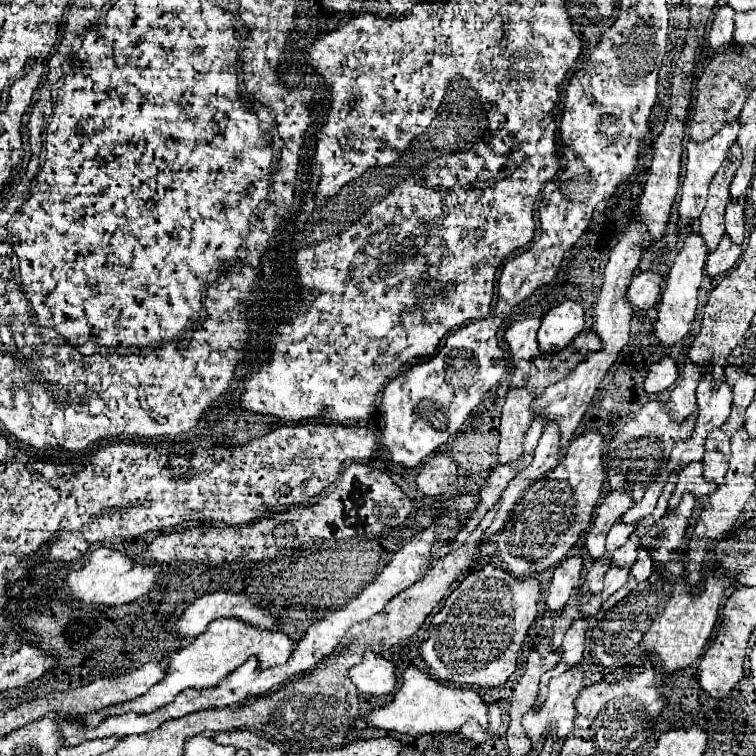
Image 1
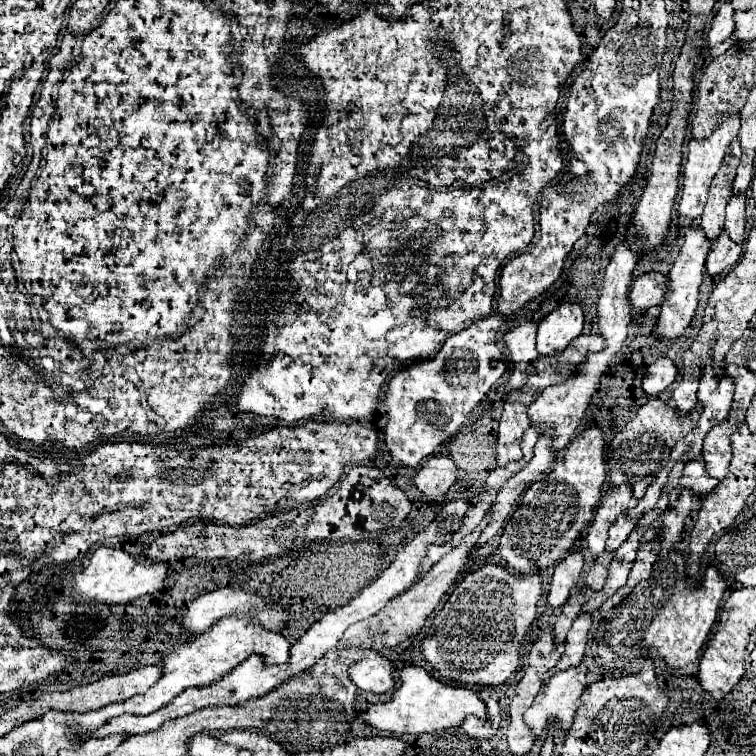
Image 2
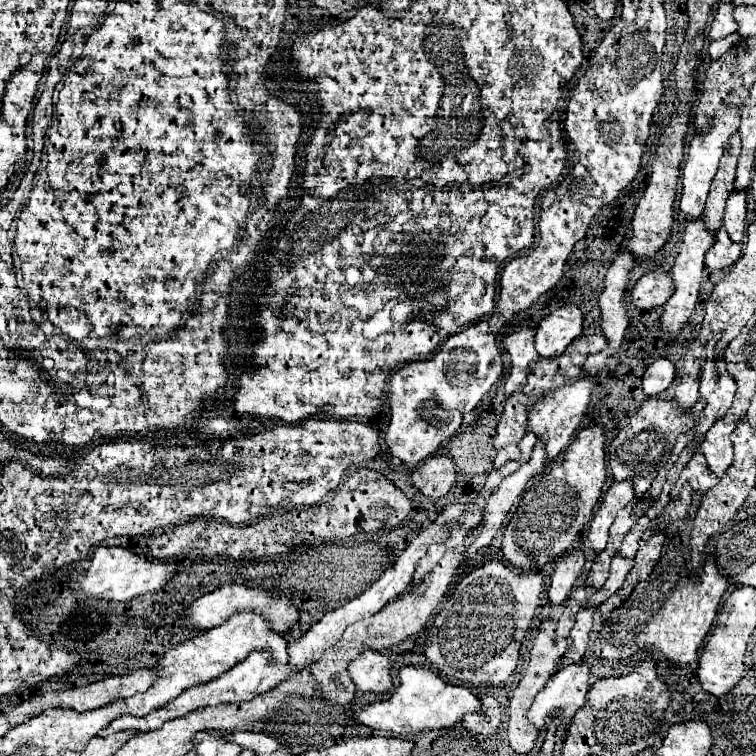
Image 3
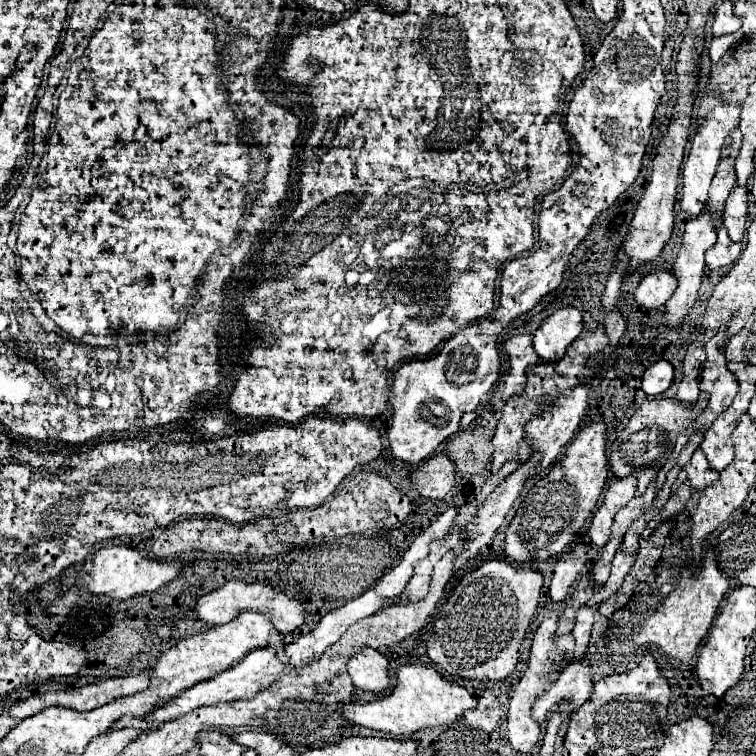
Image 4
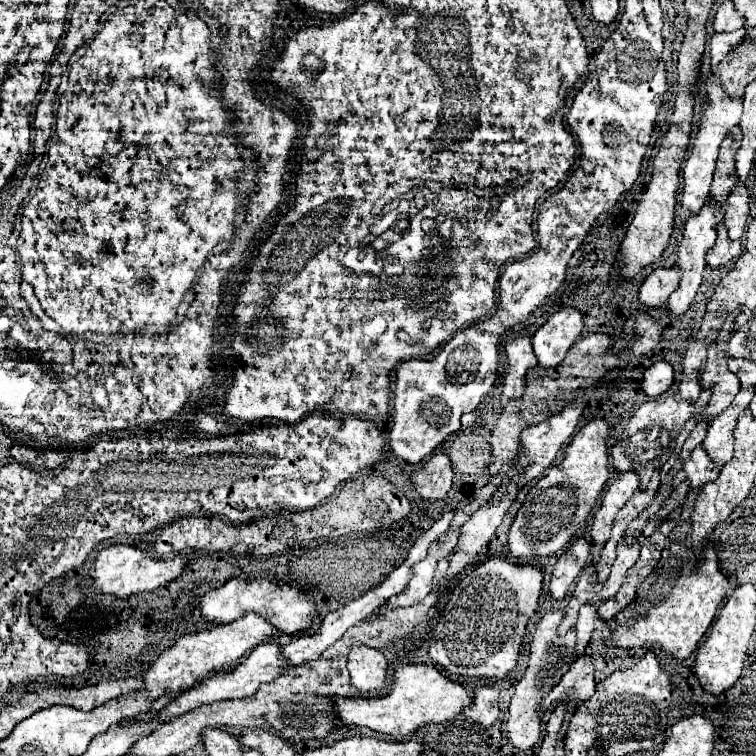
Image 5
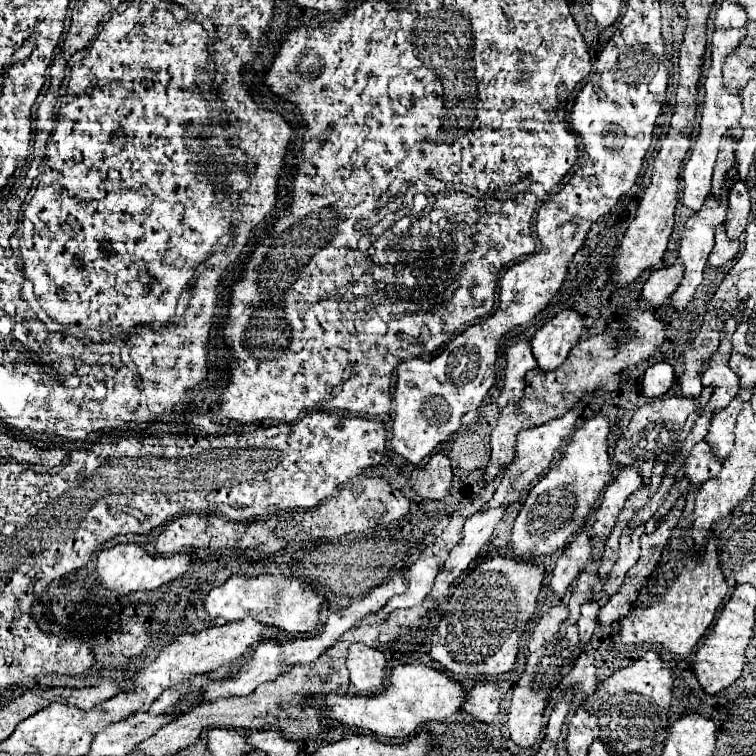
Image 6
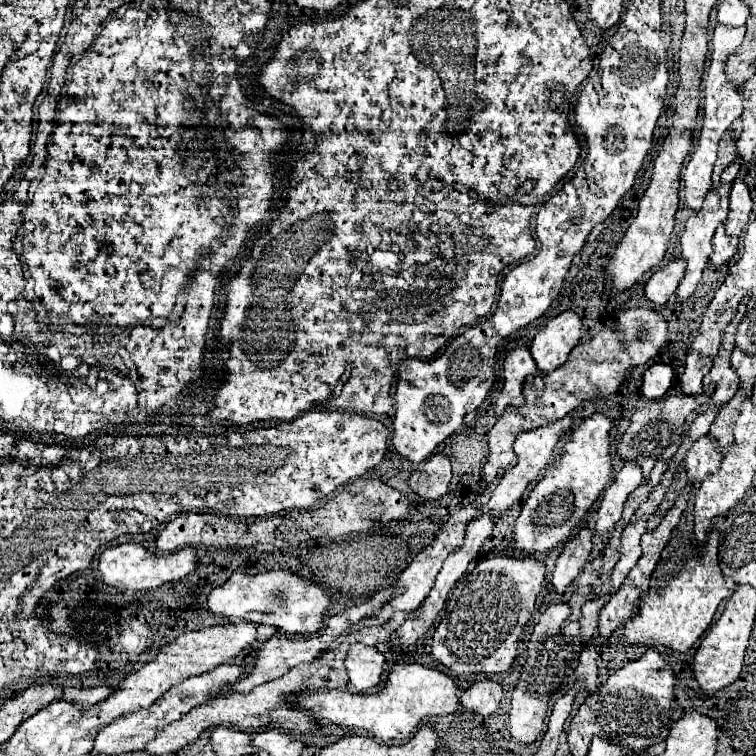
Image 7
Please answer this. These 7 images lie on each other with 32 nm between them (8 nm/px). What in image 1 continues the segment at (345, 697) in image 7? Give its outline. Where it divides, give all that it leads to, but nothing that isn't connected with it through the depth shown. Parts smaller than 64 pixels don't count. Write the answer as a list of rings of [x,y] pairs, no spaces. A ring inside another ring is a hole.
[[[408,668],[402,674],[402,686],[394,700],[384,708],[372,710],[368,714],[368,722],[376,728],[396,730],[410,736],[422,736],[430,732],[454,732],[460,730],[466,722],[478,720],[482,728],[488,726],[488,704],[480,698],[474,690],[460,690],[460,688],[446,688],[432,680],[428,674],[420,672],[418,668]]]

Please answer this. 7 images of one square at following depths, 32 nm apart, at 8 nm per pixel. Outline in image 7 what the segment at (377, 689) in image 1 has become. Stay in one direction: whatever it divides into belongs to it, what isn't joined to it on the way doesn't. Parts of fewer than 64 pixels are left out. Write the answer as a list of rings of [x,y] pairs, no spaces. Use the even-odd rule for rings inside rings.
[[[352,644],[344,664],[356,692],[368,692],[370,688],[376,688],[382,682],[384,654],[372,646]]]

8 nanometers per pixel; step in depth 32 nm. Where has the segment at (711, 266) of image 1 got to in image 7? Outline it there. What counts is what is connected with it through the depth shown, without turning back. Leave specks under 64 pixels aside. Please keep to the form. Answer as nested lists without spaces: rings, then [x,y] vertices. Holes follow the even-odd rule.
[[[720,224],[716,228],[716,234],[714,234],[714,250],[710,254],[710,262],[714,266],[722,266],[726,262],[730,262],[734,258],[734,254],[738,252],[738,238],[730,238],[726,232],[724,232],[724,226]]]

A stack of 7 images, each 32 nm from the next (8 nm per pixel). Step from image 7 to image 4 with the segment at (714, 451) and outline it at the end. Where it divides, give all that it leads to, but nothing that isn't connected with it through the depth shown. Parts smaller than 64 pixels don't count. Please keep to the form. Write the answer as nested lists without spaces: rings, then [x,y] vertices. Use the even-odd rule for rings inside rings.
[[[700,448],[694,452],[692,460],[684,466],[684,472],[694,490],[698,490],[698,488],[704,490],[704,488],[708,488],[708,484],[714,484],[718,480],[718,474],[710,468],[710,464]]]

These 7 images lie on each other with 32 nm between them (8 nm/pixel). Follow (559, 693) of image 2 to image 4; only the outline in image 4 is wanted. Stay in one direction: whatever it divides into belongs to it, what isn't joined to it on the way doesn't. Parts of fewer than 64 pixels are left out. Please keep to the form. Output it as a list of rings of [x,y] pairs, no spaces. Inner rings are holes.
[[[586,660],[572,662],[560,676],[558,680],[546,690],[542,696],[538,696],[534,708],[532,708],[532,718],[542,724],[546,722],[548,714],[554,712],[560,704],[566,704],[568,714],[574,714],[588,698],[592,692],[592,680],[590,680],[590,664]]]

